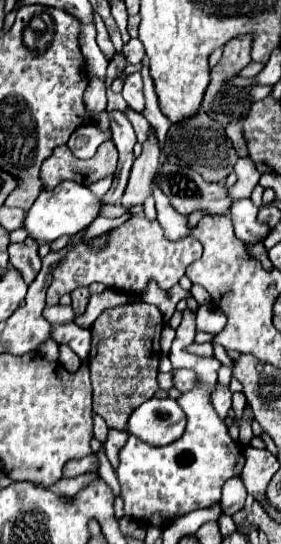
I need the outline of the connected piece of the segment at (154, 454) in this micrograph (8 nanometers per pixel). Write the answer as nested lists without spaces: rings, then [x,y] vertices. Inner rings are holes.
[[[189,309],[183,313],[183,321],[169,351],[173,369],[187,367],[197,375],[197,387],[177,399],[187,415],[187,429],[183,437],[167,447],[145,447],[145,443],[141,443],[135,435],[129,435],[127,445],[119,453],[121,461],[117,477],[121,483],[121,497],[125,501],[125,515],[139,523],[149,523],[155,513],[159,513],[163,519],[177,519],[195,509],[219,503],[223,483],[231,477],[241,477],[245,465],[245,447],[239,447],[231,439],[227,423],[217,415],[209,401],[209,393],[217,383],[217,369],[221,363],[215,357],[199,357],[187,351],[195,339],[193,317],[195,315]],[[145,449],[149,449],[149,453],[145,453]]]

